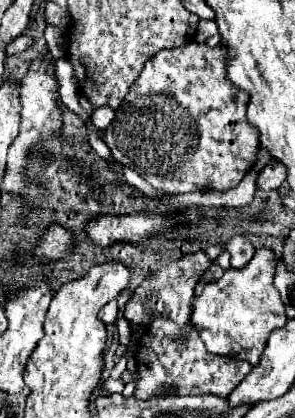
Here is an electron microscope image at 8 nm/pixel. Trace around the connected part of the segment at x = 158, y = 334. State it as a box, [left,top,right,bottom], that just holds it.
[134,318,252,400]

